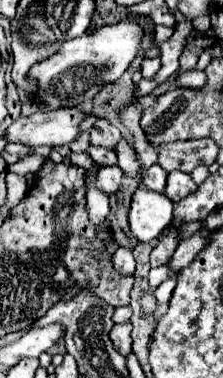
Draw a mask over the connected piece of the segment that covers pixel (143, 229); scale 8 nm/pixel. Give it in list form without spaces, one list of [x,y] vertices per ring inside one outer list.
[[[138,188],[132,196],[130,230],[140,242],[156,240],[174,218],[172,200],[168,196]]]

